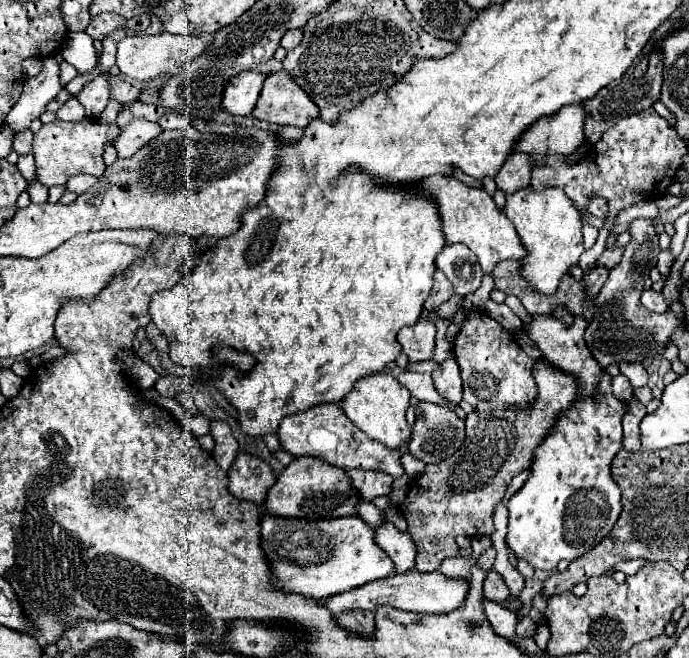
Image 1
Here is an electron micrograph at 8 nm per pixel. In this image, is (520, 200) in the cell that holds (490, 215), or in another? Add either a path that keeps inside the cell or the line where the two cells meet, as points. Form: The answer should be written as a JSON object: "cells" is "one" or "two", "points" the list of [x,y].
{"cells":"two","points":[[503,210],[505,215],[513,222],[525,249],[527,249],[528,255],[522,260]]}

